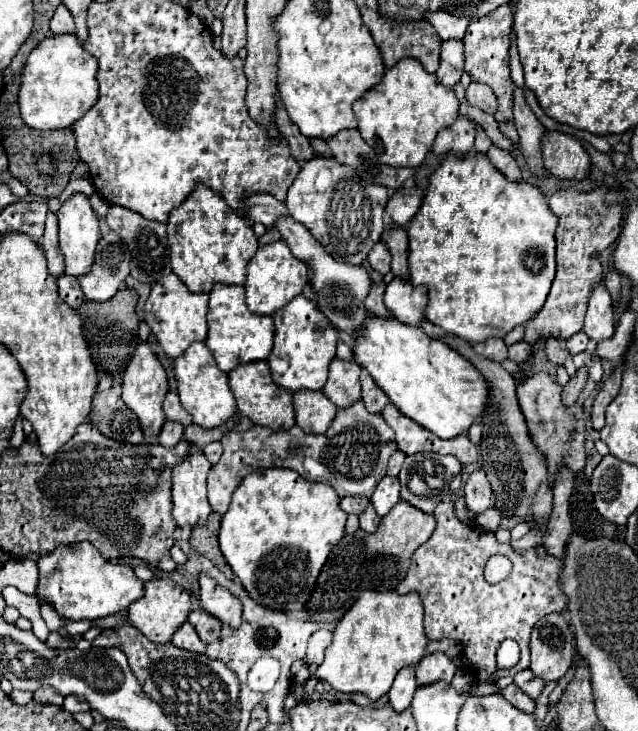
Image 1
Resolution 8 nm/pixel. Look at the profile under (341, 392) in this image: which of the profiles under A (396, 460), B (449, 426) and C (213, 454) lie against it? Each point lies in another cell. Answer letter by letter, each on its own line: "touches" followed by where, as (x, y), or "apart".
A: apart
B: touches (357, 363)
C: apart

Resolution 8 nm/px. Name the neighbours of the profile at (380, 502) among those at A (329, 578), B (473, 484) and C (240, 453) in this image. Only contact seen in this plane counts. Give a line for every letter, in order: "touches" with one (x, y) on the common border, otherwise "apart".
A: touches (390, 509)
B: apart
C: touches (376, 485)

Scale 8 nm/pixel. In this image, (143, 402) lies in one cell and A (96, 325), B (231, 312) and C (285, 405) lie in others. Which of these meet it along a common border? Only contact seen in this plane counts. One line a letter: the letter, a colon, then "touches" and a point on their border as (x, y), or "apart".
A: touches (127, 362)
B: apart
C: apart

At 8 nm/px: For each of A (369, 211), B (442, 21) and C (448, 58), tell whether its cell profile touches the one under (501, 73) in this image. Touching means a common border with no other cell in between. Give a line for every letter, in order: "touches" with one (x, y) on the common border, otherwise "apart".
A: apart
B: touches (466, 29)
C: touches (464, 54)

